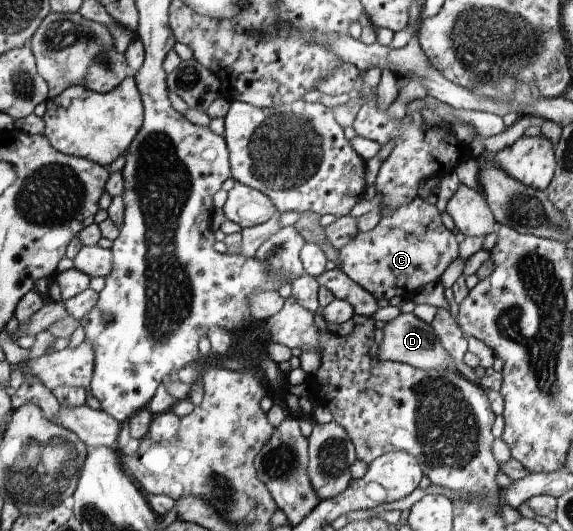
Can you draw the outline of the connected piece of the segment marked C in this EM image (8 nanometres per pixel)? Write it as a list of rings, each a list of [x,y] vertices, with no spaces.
[[[417,196],[410,204],[406,204],[406,206],[402,206],[402,208],[398,208],[396,212],[390,212],[390,214],[384,214],[381,216],[380,222],[378,226],[375,226],[372,230],[368,232],[359,232],[354,236],[354,238],[343,246],[339,250],[339,256],[336,261],[338,269],[342,270],[344,274],[347,274],[356,284],[364,287],[364,290],[367,290],[376,298],[376,300],[390,300],[390,298],[396,298],[396,296],[414,296],[418,290],[422,290],[426,284],[432,284],[432,282],[436,282],[440,276],[442,276],[442,272],[448,268],[448,264],[453,260],[458,258],[458,242],[456,242],[456,238],[454,238],[454,234],[452,232],[448,232],[448,229],[451,227],[449,223],[442,224],[442,220],[440,220],[440,212],[438,212],[438,208],[436,205],[430,204],[428,201],[422,200],[419,196]]]

